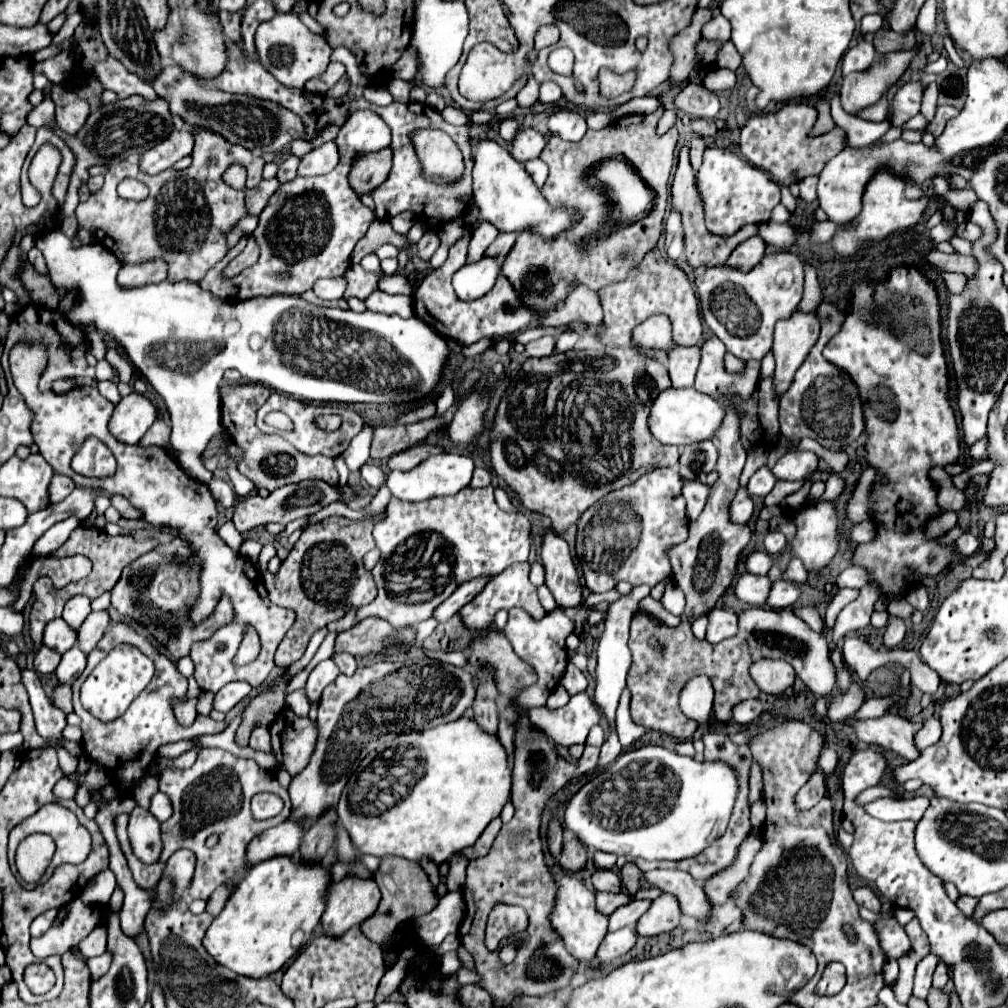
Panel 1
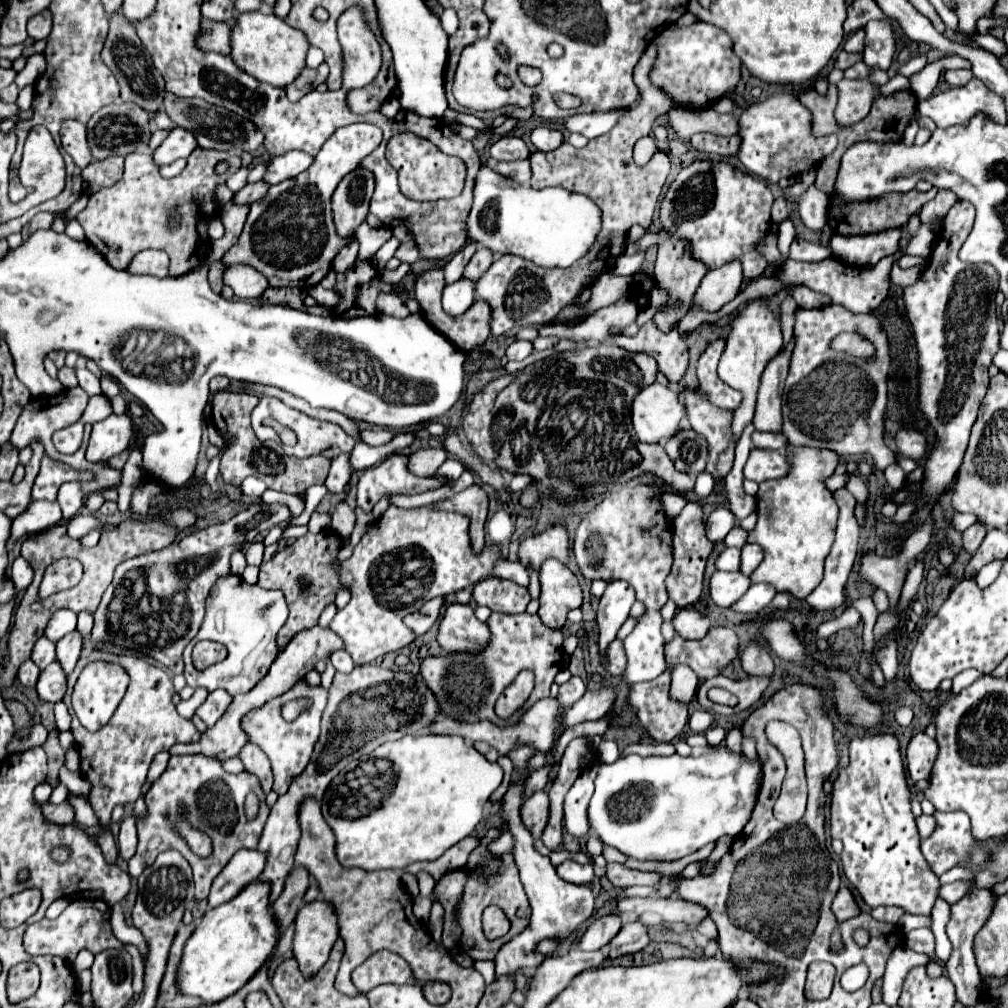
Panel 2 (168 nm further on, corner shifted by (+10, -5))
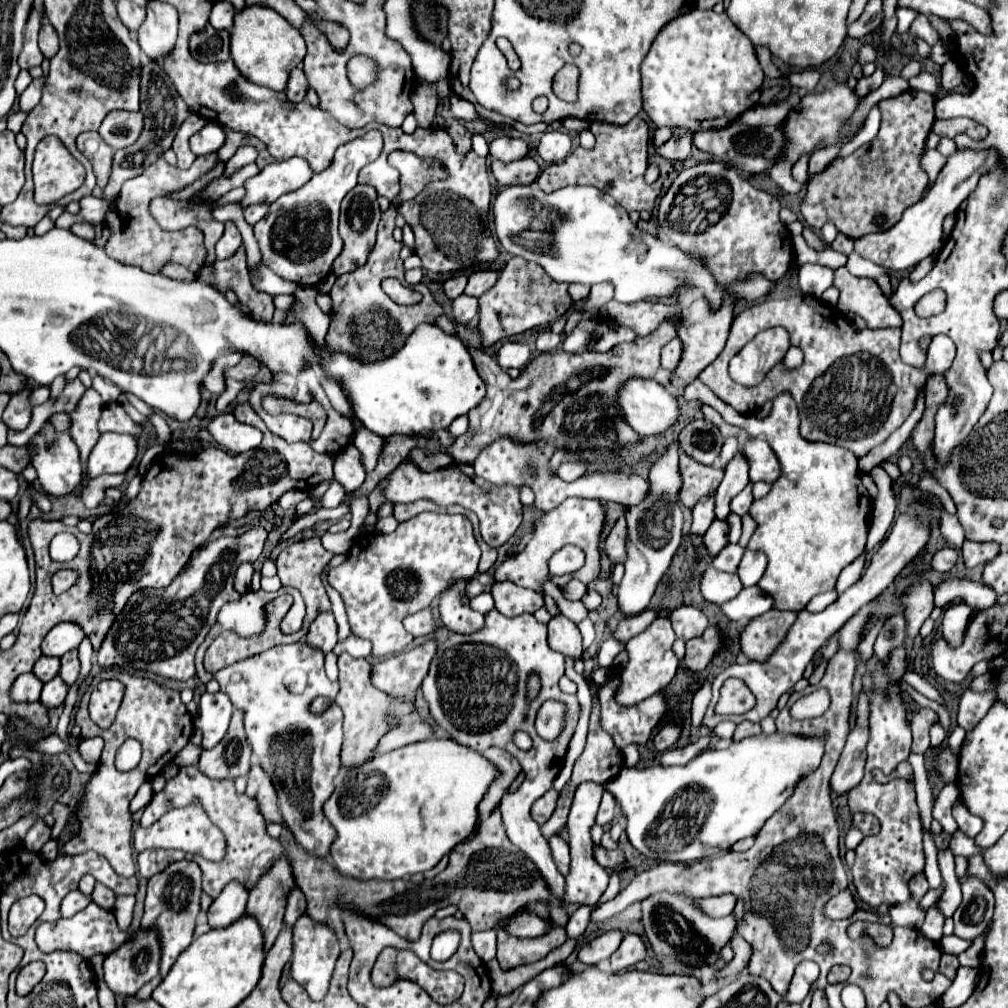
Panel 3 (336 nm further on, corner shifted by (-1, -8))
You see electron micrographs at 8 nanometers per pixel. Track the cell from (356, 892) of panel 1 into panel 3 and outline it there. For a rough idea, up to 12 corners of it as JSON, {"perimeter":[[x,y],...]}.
{"perimeter":[[301,916],[291,976],[313,1000],[329,990],[339,938]]}

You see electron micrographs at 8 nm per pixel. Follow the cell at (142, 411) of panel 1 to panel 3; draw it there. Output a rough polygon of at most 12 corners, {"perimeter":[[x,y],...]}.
{"perimeter":[[107,432],[91,450],[87,472],[125,472],[137,436]]}

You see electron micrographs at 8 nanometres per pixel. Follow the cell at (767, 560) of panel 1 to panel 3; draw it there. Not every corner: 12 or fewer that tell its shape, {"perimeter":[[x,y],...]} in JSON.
{"perimeter":[[729,544],[713,558],[721,572],[737,572],[745,548]]}

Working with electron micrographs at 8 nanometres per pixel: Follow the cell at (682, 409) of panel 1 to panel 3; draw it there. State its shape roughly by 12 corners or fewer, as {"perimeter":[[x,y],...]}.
{"perimeter":[[629,380],[619,392],[627,424],[659,436],[681,416],[655,380]]}

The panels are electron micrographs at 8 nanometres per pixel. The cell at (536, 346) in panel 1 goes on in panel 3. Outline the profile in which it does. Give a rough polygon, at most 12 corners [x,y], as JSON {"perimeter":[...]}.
{"perimeter":[[507,342],[497,354],[503,370],[525,368],[533,346]]}

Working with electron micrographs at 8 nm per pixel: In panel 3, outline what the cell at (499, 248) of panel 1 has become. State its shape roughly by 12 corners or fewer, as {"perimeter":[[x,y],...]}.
{"perimeter":[[495,270],[469,276],[465,294],[479,298],[497,280]]}

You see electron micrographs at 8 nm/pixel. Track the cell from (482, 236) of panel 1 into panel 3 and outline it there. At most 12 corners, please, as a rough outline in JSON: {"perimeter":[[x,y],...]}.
{"perimeter":[[451,276],[443,290],[455,300],[467,286],[467,276]]}

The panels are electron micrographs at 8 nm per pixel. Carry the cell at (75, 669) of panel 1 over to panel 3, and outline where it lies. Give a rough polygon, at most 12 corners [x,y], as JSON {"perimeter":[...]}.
{"perimeter":[[59,676],[43,686],[41,704],[57,708],[69,686]]}

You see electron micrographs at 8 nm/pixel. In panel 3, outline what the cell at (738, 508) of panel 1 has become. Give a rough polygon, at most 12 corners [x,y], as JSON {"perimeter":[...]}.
{"perimeter":[[713,520],[703,536],[711,556],[729,544],[725,520]]}

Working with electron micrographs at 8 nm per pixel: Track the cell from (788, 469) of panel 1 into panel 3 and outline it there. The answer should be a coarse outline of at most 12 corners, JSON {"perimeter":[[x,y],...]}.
{"perimeter":[[765,440],[743,446],[751,482],[775,482],[779,460]]}

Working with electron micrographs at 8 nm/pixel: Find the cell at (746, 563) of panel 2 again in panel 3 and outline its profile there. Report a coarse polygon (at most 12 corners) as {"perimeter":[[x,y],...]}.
{"perimeter":[[747,550],[739,564],[739,578],[755,586],[767,568],[763,552]]}

